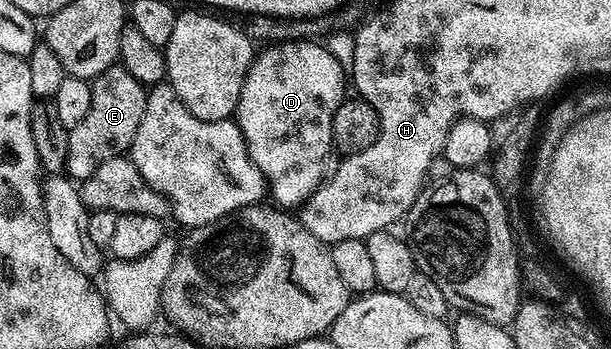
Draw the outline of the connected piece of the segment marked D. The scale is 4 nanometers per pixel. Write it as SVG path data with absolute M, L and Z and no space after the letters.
M283 41L280 45L271 45L254 54L233 117L247 144L251 161L262 173L266 188L280 201L276 201L280 206L302 207L328 176L331 157L333 158L333 115L345 100L343 88L346 85L348 88L345 70L326 44L318 45L315 41Z

